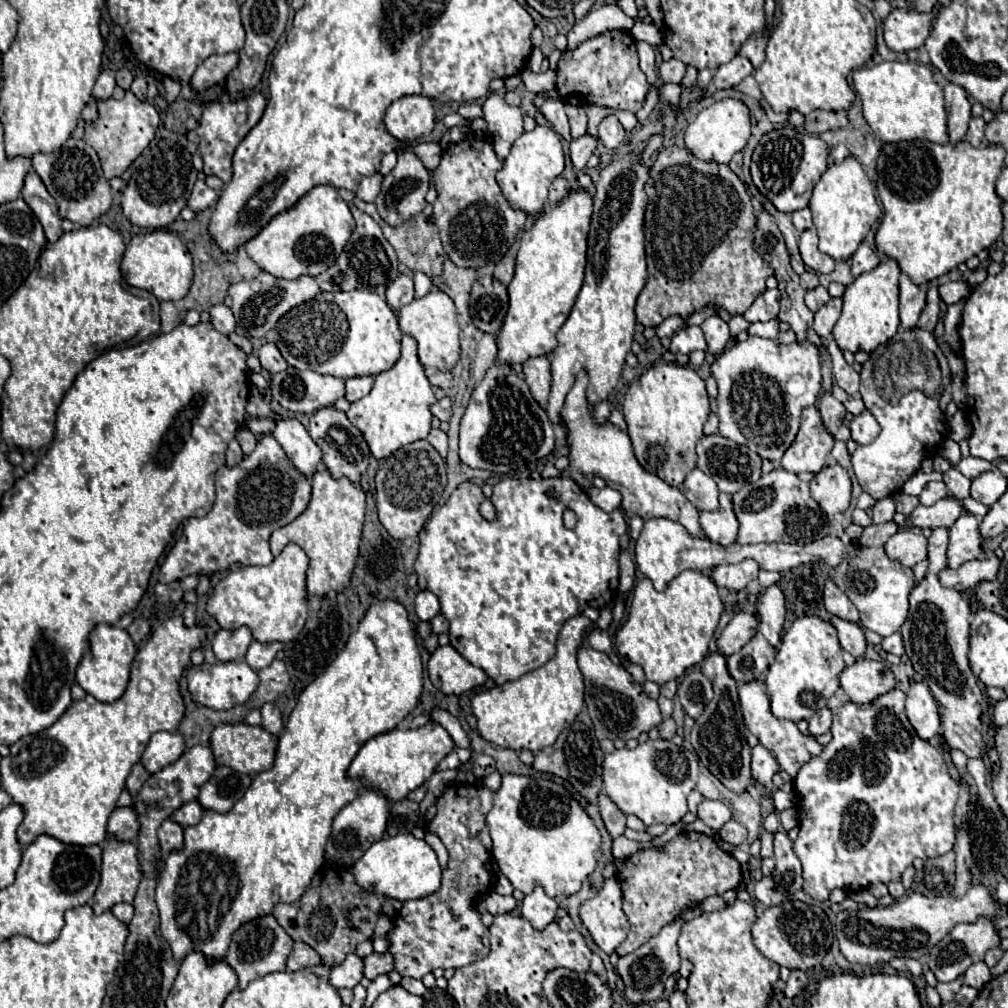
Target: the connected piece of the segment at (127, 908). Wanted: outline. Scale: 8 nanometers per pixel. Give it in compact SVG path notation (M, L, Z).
M122 902L122 904L116 904L114 908L112 908L112 914L118 918L118 920L122 920L122 922L130 922L132 920L132 916L134 916L134 906L132 904L126 904L126 902Z

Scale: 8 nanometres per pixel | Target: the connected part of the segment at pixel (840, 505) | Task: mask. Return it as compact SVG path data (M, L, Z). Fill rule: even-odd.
M840 464L824 466L810 480L812 498L820 504L820 508L834 516L836 512L844 512L850 504L850 474Z

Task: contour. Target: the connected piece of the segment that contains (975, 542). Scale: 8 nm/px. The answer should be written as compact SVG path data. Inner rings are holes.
M962 514L950 528L948 568L960 568L968 560L978 560L984 554L980 522L972 514Z

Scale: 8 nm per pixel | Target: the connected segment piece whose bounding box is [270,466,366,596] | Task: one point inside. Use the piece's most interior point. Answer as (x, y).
(329, 530)

